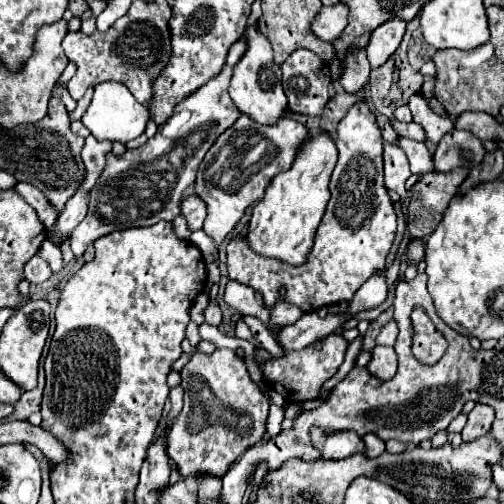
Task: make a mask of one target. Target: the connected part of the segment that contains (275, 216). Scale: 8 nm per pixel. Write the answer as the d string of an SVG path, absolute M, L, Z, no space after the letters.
M318 133L310 137L304 147L300 147L294 165L276 175L268 185L268 191L262 201L252 209L246 241L250 249L262 257L278 259L288 265L302 265L308 259L308 253L314 245L314 233L326 211L330 191L328 181L338 159L336 145L328 133Z

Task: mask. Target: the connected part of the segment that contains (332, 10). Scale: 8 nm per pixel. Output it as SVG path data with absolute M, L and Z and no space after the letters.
M342 3L322 7L316 19L312 21L312 31L322 41L334 41L344 31L346 17L348 17L348 7L344 7Z

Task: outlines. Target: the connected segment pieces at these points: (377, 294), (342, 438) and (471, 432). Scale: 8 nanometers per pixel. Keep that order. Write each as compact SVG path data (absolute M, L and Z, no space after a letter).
M384 273L370 277L356 291L354 299L350 301L350 313L358 313L362 309L370 309L370 307L380 305L386 299L386 293L388 293L388 285L386 285L386 279L384 279Z
M312 429L312 441L324 459L344 459L364 451L364 441L354 431L340 431L324 437L320 429Z
M476 403L476 407L468 413L466 427L462 429L462 441L466 443L466 441L486 435L492 427L492 421L494 421L494 411L488 405Z

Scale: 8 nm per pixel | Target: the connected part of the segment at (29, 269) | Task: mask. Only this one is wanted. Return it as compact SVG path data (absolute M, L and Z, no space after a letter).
M34 255L28 263L26 263L26 279L30 283L42 283L52 275L52 269L48 265L48 261L44 261L42 257Z

